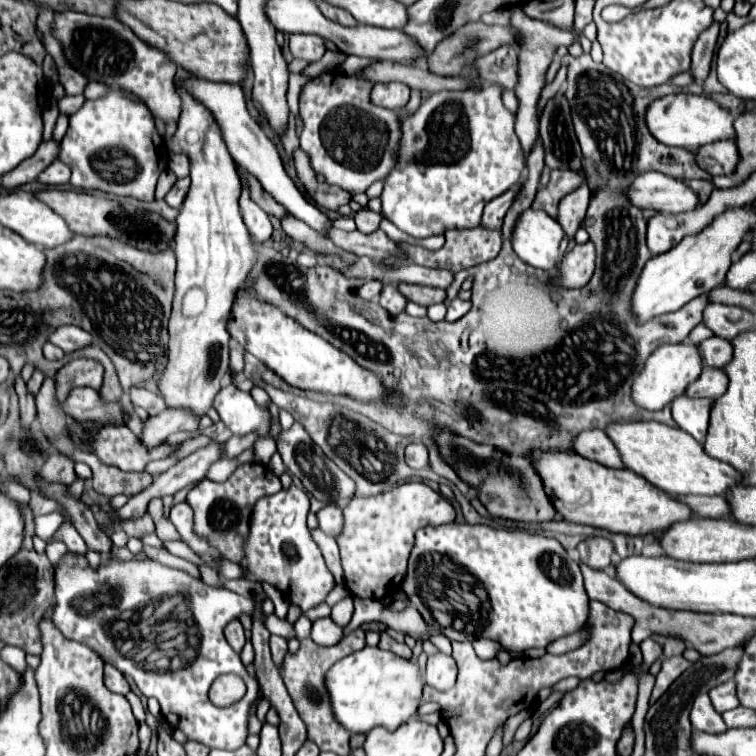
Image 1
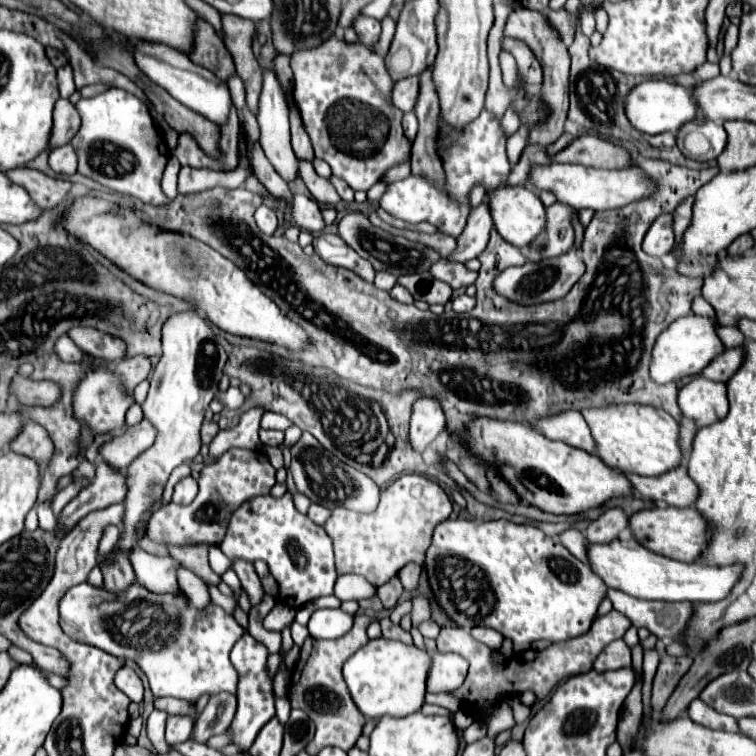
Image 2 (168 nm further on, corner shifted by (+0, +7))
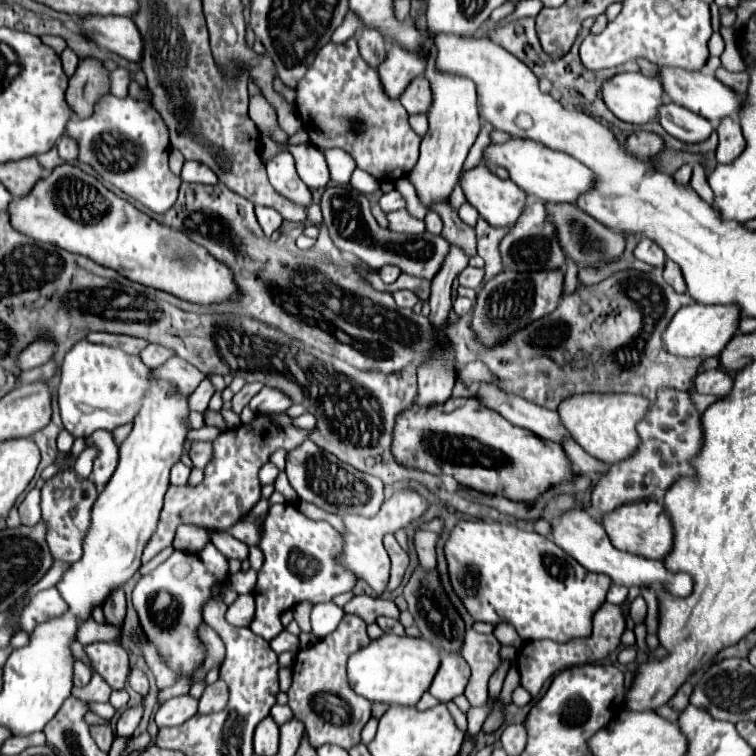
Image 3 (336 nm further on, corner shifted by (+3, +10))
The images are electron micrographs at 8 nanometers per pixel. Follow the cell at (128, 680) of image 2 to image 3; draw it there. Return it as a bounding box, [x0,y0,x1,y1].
[128,670,150,696]

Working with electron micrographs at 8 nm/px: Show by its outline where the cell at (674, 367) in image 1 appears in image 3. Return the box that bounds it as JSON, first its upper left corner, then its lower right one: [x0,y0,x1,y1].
[664,304,740,358]

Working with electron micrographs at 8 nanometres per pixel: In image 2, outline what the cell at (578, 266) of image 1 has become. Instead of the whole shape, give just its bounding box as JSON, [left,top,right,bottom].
[495,247,585,305]

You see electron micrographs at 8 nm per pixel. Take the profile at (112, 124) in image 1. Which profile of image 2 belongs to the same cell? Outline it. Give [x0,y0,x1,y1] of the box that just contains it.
[71,89,169,205]

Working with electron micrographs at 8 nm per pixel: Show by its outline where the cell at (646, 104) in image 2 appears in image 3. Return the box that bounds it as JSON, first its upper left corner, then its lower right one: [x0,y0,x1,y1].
[600,72,662,124]

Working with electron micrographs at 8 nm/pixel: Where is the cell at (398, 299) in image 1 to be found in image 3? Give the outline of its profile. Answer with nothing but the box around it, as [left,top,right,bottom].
[392,290,418,308]

